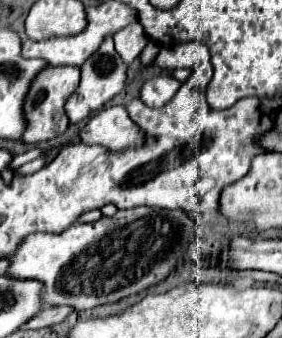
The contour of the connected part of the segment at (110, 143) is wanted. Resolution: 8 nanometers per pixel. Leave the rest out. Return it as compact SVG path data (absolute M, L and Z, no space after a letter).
M113 105L89 119L81 131L81 141L85 145L103 145L109 151L123 151L147 143L149 137L139 125L133 125L123 105Z

